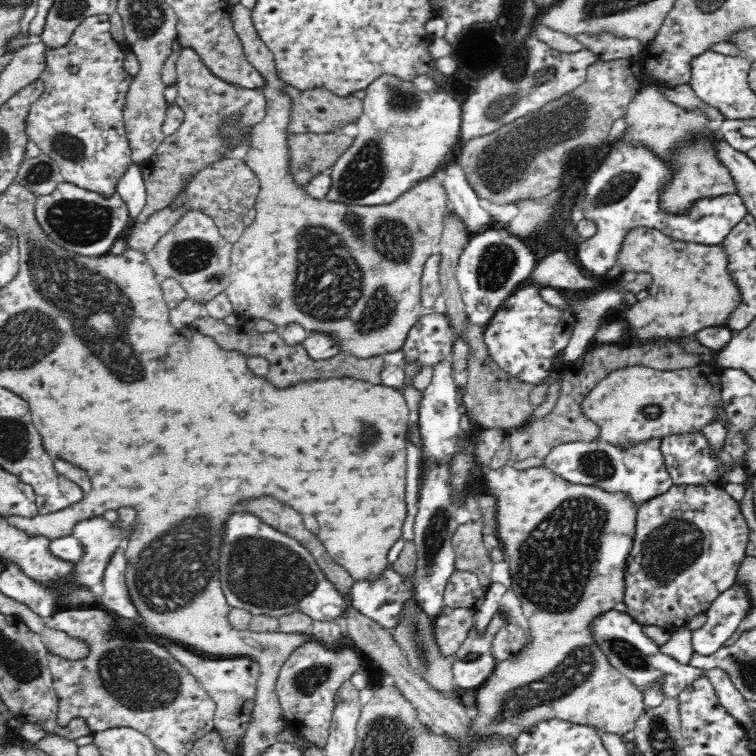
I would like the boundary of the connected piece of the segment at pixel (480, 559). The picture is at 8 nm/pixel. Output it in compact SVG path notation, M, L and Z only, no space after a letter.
M469 521L461 524L451 541L455 552L455 570L476 573L480 584L487 587L492 583L489 549L484 547L480 522Z

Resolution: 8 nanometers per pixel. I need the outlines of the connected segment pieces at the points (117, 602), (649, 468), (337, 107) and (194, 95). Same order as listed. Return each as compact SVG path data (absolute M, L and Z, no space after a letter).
M122 540L122 544L112 551L106 563L102 575L104 594L100 599L112 613L128 619L136 619L137 610L130 600L124 582L126 563L125 542Z
M660 437L647 438L631 445L615 445L600 439L565 441L551 448L543 458L543 464L574 484L601 488L612 495L626 495L634 506L640 507L643 502L672 488L673 480L664 461L661 444Z
M284 86L280 87L279 90L291 102L288 122L285 128L288 134L338 132L336 130L338 126L346 126L346 124L354 123L355 119L361 114L362 101L353 95L340 97L333 95L330 91L323 88L297 91L295 88Z
M183 48L176 62L177 96L175 104L184 111L184 120L178 130L165 137L156 152L140 166L147 190L147 201L137 222L144 224L150 215L172 205L176 196L187 187L198 172L210 164L219 163L231 155L241 153L238 143L228 140L223 128L228 124L240 132L240 143L248 128L262 122L267 112L265 94L261 89L244 88L212 74L200 55L192 48Z

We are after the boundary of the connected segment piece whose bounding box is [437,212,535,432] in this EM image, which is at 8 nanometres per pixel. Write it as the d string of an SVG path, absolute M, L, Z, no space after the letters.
M449 213L444 218L443 236L439 242L437 251L441 254L441 268L439 271L439 282L441 295L444 298L446 308L446 319L452 327L454 338L465 340L468 347L466 377L460 381L462 403L468 411L468 415L476 418L475 425L483 429L500 429L505 432L511 429L523 427L530 422L533 410L530 402L530 394L534 385L528 385L510 377L504 370L489 358L487 348L483 341L483 327L472 323L461 298L460 285L456 279L456 268L463 249L470 240L469 232L462 221L454 214Z

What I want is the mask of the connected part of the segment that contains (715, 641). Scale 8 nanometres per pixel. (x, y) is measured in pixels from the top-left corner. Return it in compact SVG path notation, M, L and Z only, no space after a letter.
M734 581L710 604L706 613L706 622L702 627L691 631L693 650L707 655L717 651L732 638L742 620L752 610L750 589L744 581Z

